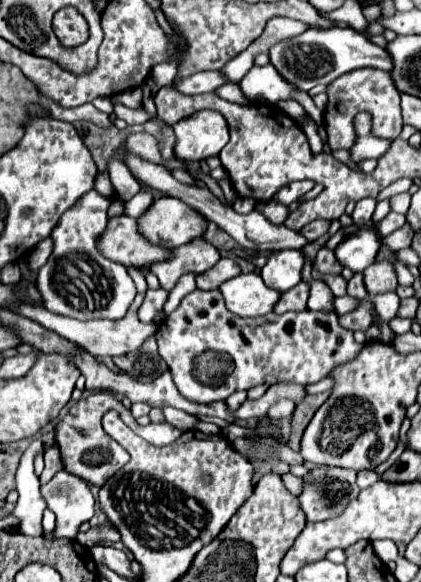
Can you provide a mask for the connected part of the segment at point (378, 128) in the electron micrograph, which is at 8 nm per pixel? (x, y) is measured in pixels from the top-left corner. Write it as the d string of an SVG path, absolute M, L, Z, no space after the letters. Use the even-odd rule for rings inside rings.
M356 69L352 73L340 75L340 79L330 83L327 90L328 104L326 107L326 131L330 149L352 149L356 143L354 117L362 111L372 115L372 135L384 139L396 139L402 129L400 115L400 93L394 85L394 79L388 71L380 69Z

